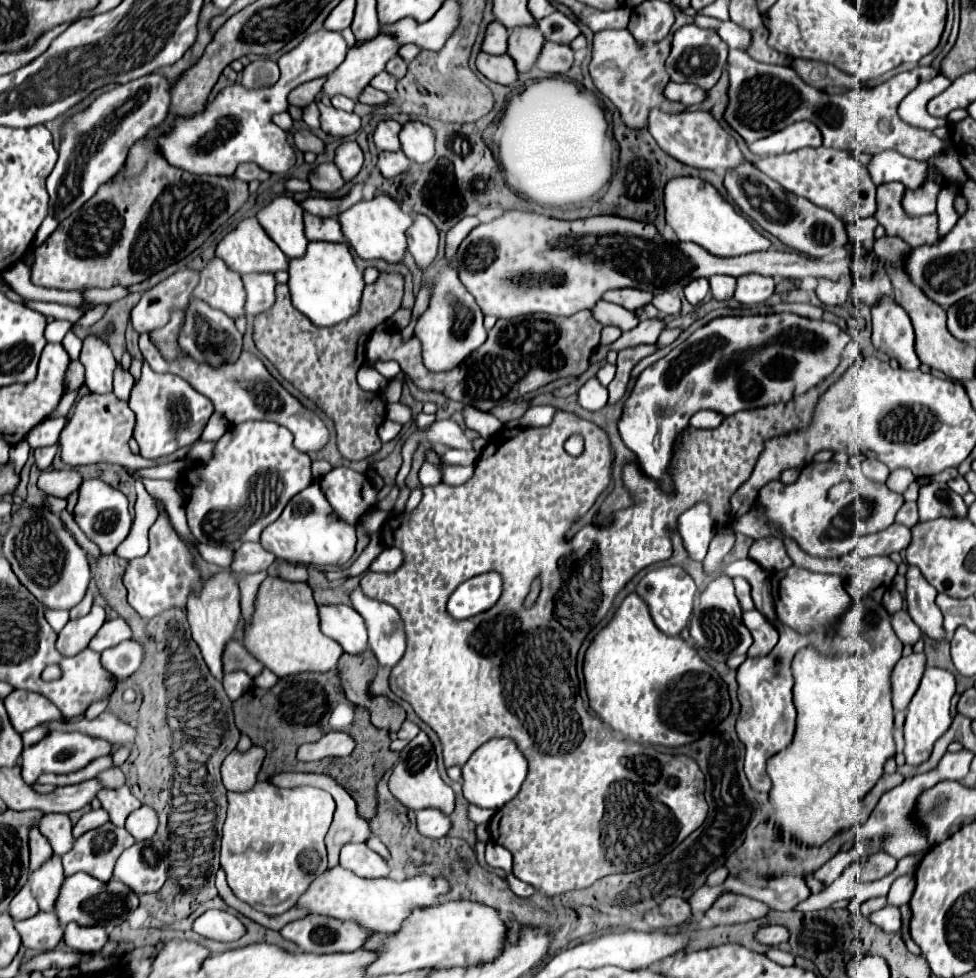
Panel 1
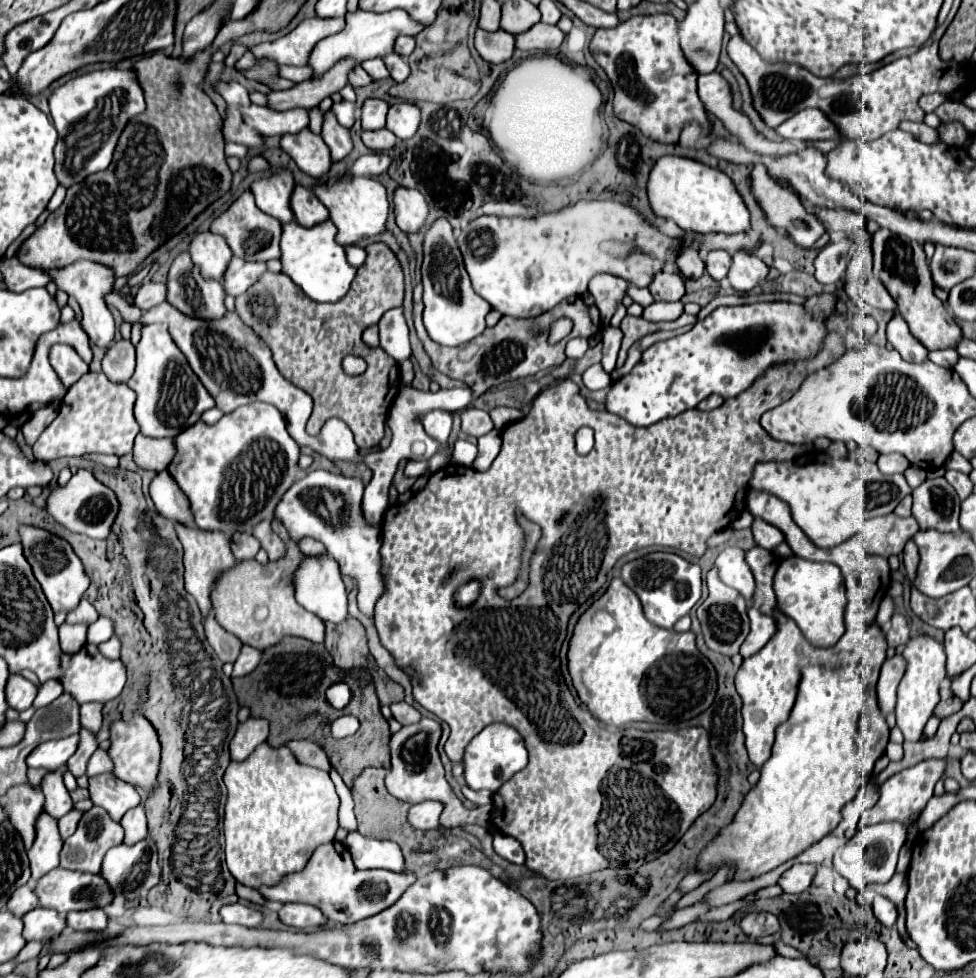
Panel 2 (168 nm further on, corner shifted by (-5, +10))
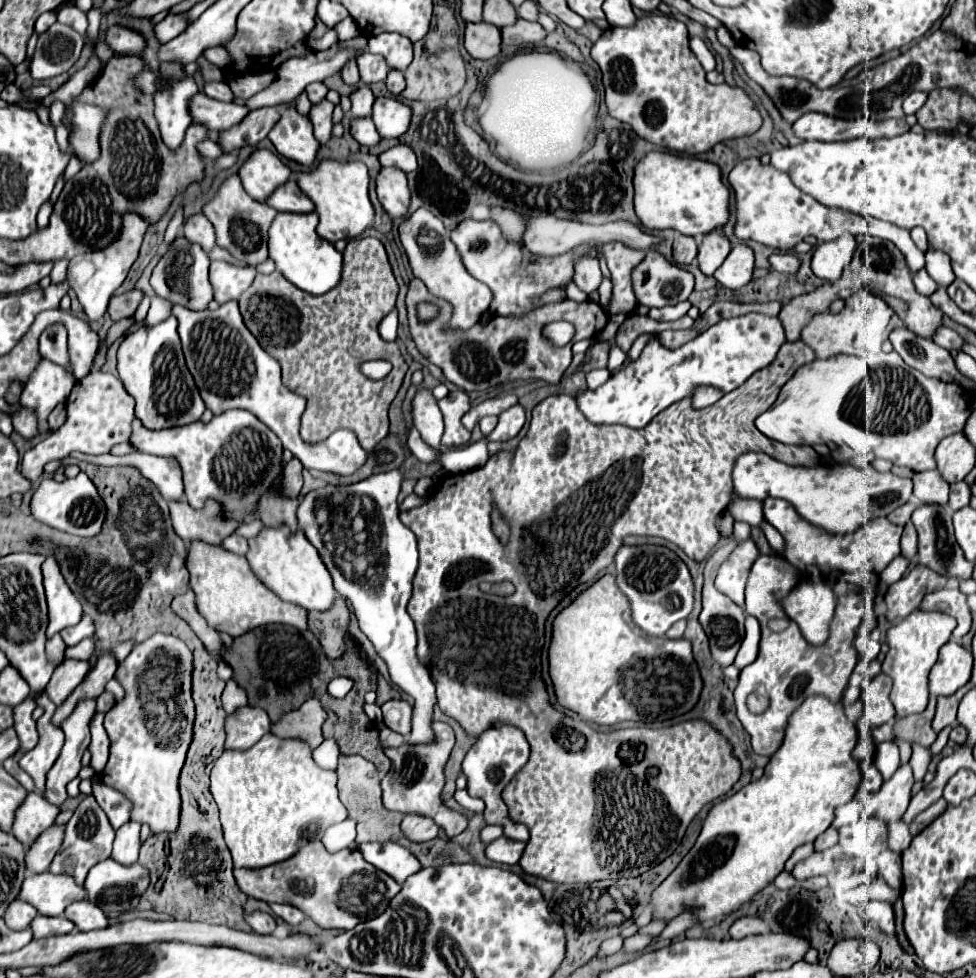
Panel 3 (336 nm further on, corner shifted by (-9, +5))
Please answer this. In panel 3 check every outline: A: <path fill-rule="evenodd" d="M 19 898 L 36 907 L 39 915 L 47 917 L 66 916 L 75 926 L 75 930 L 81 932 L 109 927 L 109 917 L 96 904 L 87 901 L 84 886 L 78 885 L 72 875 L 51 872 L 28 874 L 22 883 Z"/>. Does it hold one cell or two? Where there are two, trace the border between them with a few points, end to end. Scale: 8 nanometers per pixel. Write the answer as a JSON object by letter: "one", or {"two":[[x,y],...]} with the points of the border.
{"A":{"two":[[86,900],[72,902],[65,909],[65,915]]}}

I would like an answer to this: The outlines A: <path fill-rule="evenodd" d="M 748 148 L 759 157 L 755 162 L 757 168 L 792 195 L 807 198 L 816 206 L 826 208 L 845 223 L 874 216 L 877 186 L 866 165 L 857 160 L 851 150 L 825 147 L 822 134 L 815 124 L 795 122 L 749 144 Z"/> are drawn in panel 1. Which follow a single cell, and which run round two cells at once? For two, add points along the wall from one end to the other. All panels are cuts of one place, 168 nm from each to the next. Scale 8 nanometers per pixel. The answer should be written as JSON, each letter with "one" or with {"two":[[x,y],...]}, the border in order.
{"A":{"two":[[822,145],[816,147],[807,146],[794,151],[771,154],[759,158]]}}

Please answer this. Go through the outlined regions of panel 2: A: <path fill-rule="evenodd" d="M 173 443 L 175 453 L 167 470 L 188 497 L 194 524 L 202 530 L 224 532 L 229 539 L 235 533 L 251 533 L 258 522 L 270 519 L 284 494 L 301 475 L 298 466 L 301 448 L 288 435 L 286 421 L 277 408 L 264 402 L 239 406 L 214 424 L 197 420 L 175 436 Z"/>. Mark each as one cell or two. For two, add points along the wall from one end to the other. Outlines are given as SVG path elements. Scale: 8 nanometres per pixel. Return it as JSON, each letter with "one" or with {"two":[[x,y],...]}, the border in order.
{"A":"one"}

